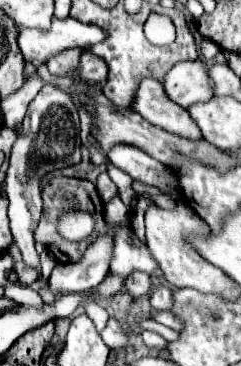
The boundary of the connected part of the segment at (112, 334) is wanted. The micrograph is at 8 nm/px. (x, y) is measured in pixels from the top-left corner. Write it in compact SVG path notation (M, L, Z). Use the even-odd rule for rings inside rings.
M113 317L109 319L107 327L103 329L101 339L103 339L111 349L125 349L125 347L127 347L127 335L125 335L125 331L121 329L119 321L113 319Z

